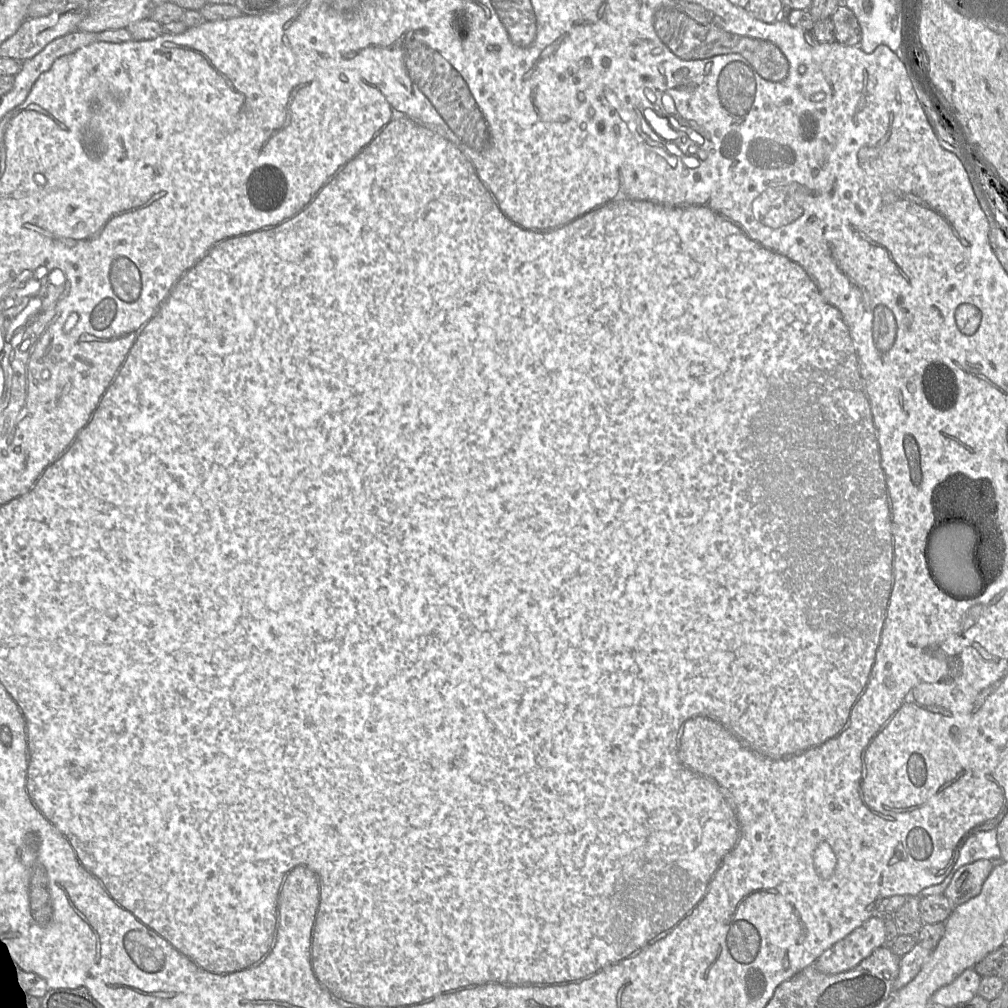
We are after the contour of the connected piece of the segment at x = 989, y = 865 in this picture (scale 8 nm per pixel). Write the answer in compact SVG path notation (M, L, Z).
M980 859L958 868L951 878L944 895L953 906L958 906L977 896L984 881L993 869L993 862Z

